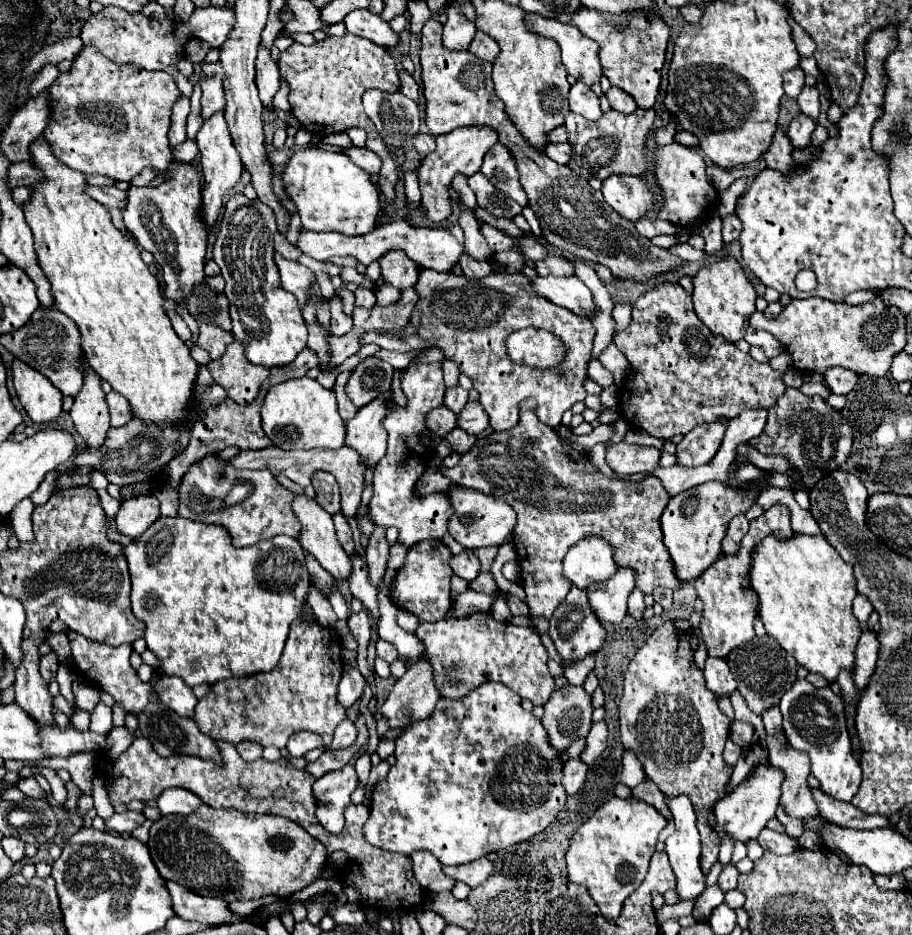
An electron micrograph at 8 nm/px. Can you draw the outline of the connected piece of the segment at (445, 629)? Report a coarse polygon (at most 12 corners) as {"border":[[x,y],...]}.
{"border":[[379,590],[379,638],[433,660],[445,698],[501,682],[543,706],[555,688],[533,626],[477,612],[397,626]]}

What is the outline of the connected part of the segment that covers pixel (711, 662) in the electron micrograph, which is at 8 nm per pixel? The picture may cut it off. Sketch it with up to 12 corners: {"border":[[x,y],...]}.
{"border":[[709,656],[705,686],[715,696],[737,690],[725,660]]}

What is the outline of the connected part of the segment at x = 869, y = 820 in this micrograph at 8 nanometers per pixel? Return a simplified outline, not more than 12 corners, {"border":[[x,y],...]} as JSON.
{"border":[[811,792],[819,814],[855,830],[889,828],[889,818],[865,814],[853,804]]}

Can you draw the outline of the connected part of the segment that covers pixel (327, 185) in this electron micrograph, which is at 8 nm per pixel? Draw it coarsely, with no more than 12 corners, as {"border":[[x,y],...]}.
{"border":[[297,150],[281,172],[303,228],[361,236],[379,194],[345,154]]}

